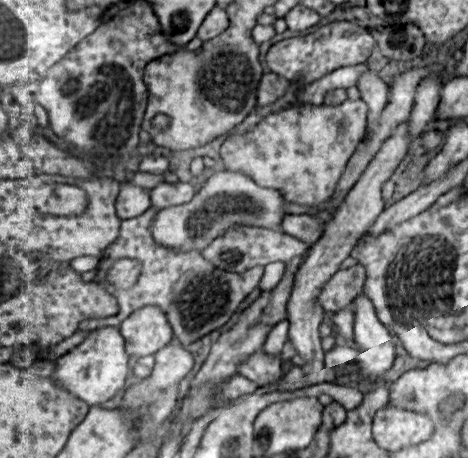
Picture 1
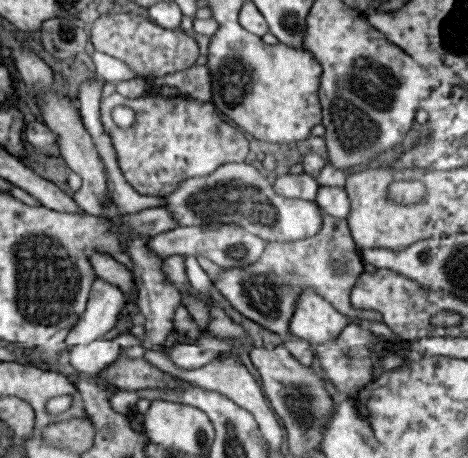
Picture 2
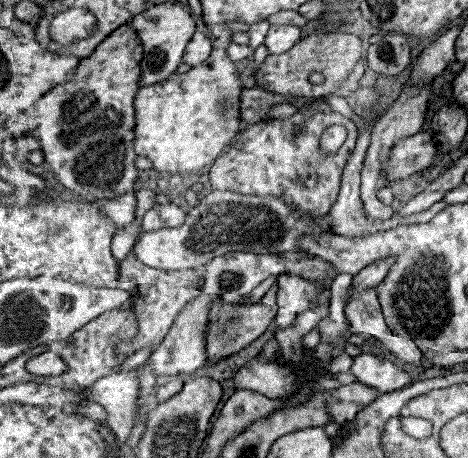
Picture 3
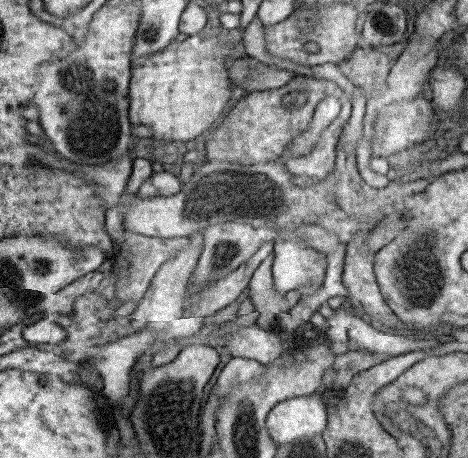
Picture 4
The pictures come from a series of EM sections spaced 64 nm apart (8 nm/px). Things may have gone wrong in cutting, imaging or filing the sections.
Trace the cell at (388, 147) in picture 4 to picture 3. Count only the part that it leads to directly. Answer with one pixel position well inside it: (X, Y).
(411, 156)

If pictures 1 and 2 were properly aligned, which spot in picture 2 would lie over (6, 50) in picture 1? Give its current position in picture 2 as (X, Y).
(459, 44)

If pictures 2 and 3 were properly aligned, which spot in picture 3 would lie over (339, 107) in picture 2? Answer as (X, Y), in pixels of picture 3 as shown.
(117, 140)

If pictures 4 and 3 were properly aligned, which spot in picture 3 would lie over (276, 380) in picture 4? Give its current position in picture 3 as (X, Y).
(280, 412)

